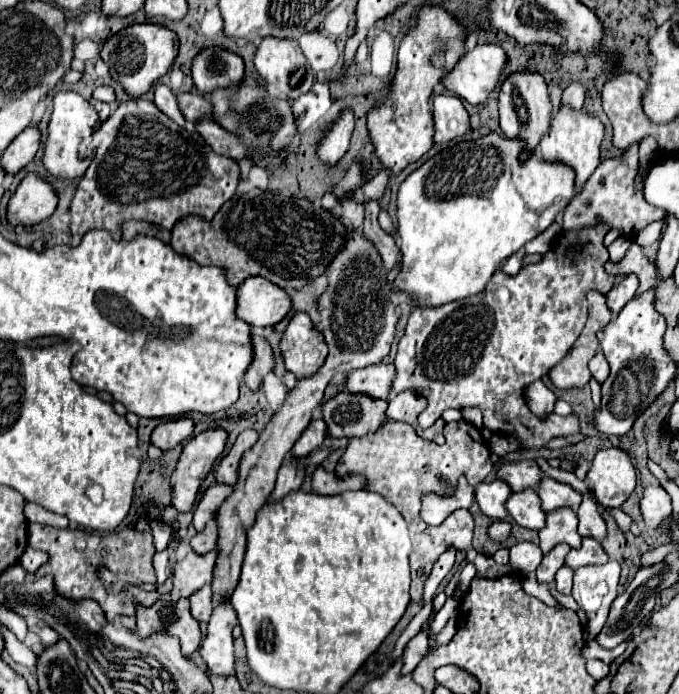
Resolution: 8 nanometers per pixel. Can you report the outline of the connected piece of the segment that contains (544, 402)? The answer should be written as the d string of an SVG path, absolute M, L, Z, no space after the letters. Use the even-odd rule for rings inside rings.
M533 382L527 390L525 390L525 400L529 404L529 408L533 410L533 414L541 414L541 416L547 416L553 412L553 404L555 404L555 394L541 382Z

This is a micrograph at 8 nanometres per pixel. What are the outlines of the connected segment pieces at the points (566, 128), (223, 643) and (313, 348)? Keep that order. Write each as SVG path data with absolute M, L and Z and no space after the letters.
M559 108L559 112L553 116L551 120L551 130L547 136L543 136L543 140L537 146L537 154L545 160L545 162L557 162L557 164L565 164L569 168L575 170L575 190L581 192L585 182L589 180L589 176L597 170L599 162L601 162L601 142L605 136L605 128L601 124L599 118L591 116L585 110L571 110L571 108Z
M215 602L207 636L199 648L211 674L233 674L233 636L231 630L237 624L237 614L229 602Z
M297 312L283 332L281 352L289 372L297 378L309 378L309 374L315 374L321 368L321 362L325 362L329 348L311 318L305 312Z

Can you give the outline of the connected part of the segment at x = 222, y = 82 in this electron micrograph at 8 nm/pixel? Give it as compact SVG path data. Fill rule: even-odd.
M205 48L193 62L195 88L209 96L217 88L239 86L245 78L245 62L241 56L221 48Z

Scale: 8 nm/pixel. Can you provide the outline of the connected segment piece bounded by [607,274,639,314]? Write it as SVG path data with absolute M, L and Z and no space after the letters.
M629 274L627 278L623 278L609 294L607 294L607 304L609 308L619 314L619 310L635 296L639 288L639 278L635 278L635 274Z

